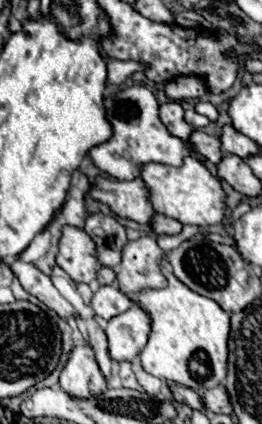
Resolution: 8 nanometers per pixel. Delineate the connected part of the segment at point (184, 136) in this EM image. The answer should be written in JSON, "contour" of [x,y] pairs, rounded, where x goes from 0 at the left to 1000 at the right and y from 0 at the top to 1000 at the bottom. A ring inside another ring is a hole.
{"contour":[[[641,238],[641,243],[611,248],[611,281],[618,281],[618,290],[634,295],[634,304],[649,309],[649,318],[695,328],[695,333],[710,337],[710,347],[718,347],[740,366],[756,366],[756,361],[740,356],[733,337],[725,337],[725,318],[740,314],[740,300],[702,285],[702,257],[687,252],[687,243]]]}

